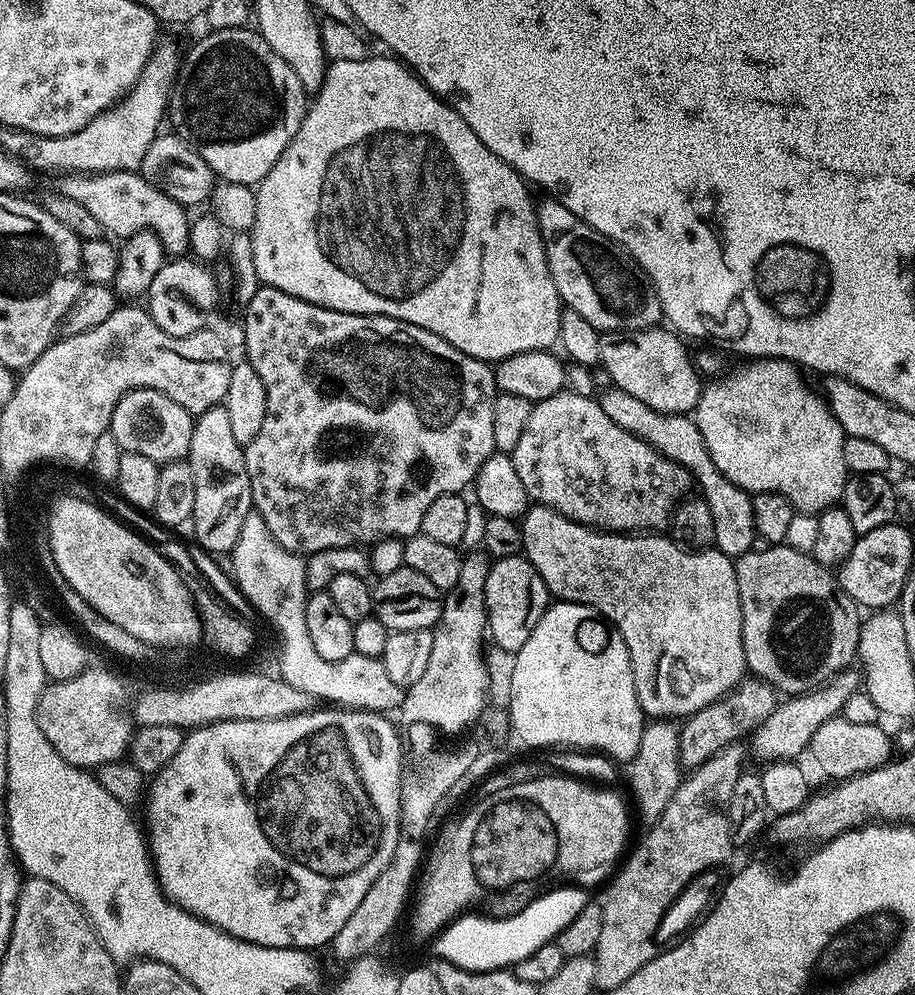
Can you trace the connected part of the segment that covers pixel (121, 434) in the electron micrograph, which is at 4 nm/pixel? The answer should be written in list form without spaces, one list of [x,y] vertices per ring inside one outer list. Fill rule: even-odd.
[[[135,388],[121,398],[118,406],[114,406],[108,431],[112,433],[114,442],[118,442],[118,446],[124,452],[146,454],[146,458],[150,458],[155,464],[162,465],[187,457],[193,423],[192,413],[178,406],[174,398],[166,398],[166,394],[158,390]]]

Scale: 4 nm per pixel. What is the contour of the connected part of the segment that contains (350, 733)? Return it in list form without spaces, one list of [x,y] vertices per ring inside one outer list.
[[[320,706],[315,710],[300,712],[296,716],[286,718],[274,718],[273,720],[219,720],[217,724],[206,724],[202,728],[193,728],[187,733],[180,747],[180,755],[170,758],[170,762],[161,772],[156,773],[154,781],[146,792],[146,805],[148,804],[148,828],[146,824],[146,836],[150,841],[150,855],[154,861],[154,871],[157,880],[160,881],[165,896],[177,904],[179,908],[187,908],[193,912],[199,920],[206,924],[213,924],[221,932],[230,934],[236,940],[245,940],[251,944],[257,944],[263,948],[303,948],[305,950],[317,950],[322,944],[331,945],[332,939],[346,926],[346,918],[354,914],[354,909],[358,907],[358,902],[366,898],[366,890],[372,888],[375,880],[378,880],[382,870],[394,858],[394,850],[398,846],[398,834],[400,833],[400,786],[402,783],[402,773],[406,768],[406,748],[402,743],[401,733],[391,724],[387,715],[378,712],[361,712],[355,708],[341,708],[339,706]]]

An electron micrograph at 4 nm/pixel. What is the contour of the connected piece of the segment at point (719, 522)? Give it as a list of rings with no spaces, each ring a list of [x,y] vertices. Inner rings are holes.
[[[615,386],[609,387],[603,395],[599,395],[599,402],[610,420],[618,423],[622,429],[640,439],[647,441],[657,452],[662,453],[668,460],[687,469],[693,481],[700,486],[701,497],[710,506],[710,512],[714,519],[715,547],[722,553],[726,553],[733,558],[751,551],[752,544],[752,520],[753,504],[751,495],[742,491],[715,466],[714,460],[710,458],[709,451],[706,450],[705,440],[701,431],[698,430],[695,419],[689,415],[664,415],[661,412],[651,410],[650,406],[635,398],[632,394],[622,391]]]

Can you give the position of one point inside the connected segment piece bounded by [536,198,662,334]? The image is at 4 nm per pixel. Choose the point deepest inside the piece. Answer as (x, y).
(595, 277)

